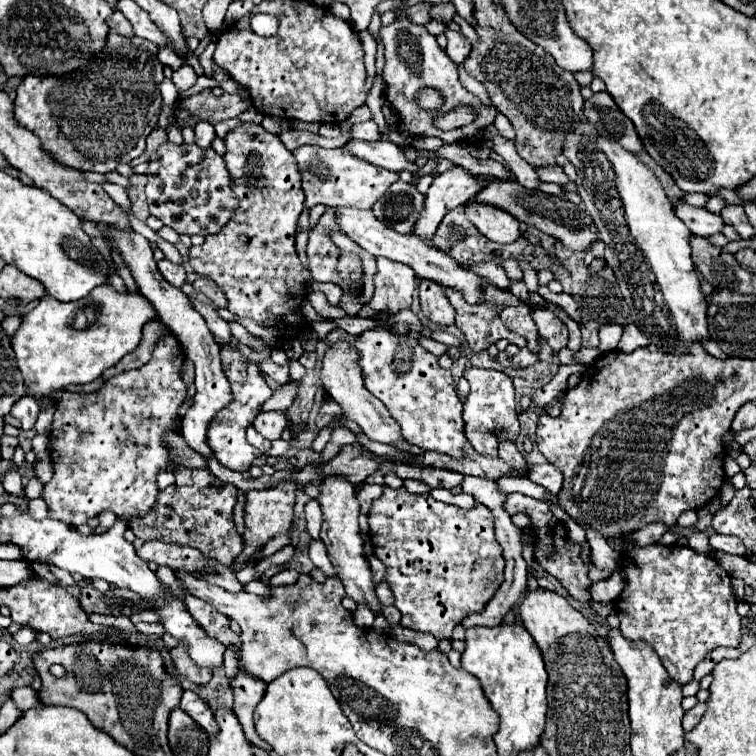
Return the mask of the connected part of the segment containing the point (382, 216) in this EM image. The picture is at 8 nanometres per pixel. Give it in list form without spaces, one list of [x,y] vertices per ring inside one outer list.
[[[402,180],[392,184],[390,190],[372,206],[372,212],[380,222],[386,222],[386,226],[402,234],[412,234],[422,210],[424,194],[408,188],[408,184]]]

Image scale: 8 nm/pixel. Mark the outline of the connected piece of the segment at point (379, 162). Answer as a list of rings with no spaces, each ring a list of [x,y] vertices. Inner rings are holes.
[[[350,138],[344,148],[360,160],[376,164],[376,166],[392,170],[392,172],[400,172],[400,170],[408,170],[412,174],[418,172],[418,166],[414,162],[410,162],[394,142],[384,142],[384,140],[364,142],[364,140]]]

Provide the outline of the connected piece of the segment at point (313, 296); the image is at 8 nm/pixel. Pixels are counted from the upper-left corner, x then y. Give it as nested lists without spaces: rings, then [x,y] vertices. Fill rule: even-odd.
[[[313,291],[308,295],[307,299],[318,314],[324,316],[324,318],[338,319],[347,316],[341,308],[331,306],[322,292]]]

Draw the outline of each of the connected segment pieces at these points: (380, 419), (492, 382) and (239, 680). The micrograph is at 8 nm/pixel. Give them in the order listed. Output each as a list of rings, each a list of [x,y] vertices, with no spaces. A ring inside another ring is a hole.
[[[330,346],[330,348],[326,348],[326,354],[322,360],[322,372],[320,372],[320,380],[326,388],[326,392],[340,404],[344,416],[350,418],[352,422],[356,422],[370,440],[382,442],[382,444],[404,442],[404,436],[400,432],[398,422],[390,416],[386,406],[366,390],[356,360],[358,360],[358,350],[352,346]]]
[[[470,368],[464,378],[470,384],[470,394],[464,402],[464,422],[466,422],[466,438],[472,444],[472,448],[478,454],[486,454],[496,458],[498,456],[498,444],[502,440],[516,442],[520,434],[520,422],[516,412],[516,392],[510,376],[500,370],[482,370],[482,368]]]
[[[238,672],[236,678],[232,680],[232,690],[234,690],[234,714],[238,716],[240,724],[244,726],[246,738],[250,742],[254,742],[256,746],[260,746],[260,748],[270,750],[270,746],[258,738],[258,734],[254,730],[254,722],[252,722],[254,706],[264,696],[266,684],[262,680],[258,680],[258,678],[250,678],[248,674]]]

